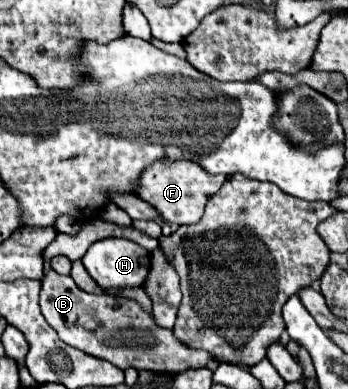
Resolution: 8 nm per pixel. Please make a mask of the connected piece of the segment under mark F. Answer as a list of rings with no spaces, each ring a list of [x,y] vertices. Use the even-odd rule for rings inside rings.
[[[157,160],[153,164],[149,164],[139,180],[137,180],[137,190],[135,196],[139,196],[141,200],[145,200],[147,204],[151,204],[163,218],[163,222],[167,224],[193,224],[203,216],[203,208],[207,204],[207,200],[219,192],[219,188],[223,186],[225,176],[223,174],[207,174],[197,162],[189,162],[189,160]]]

